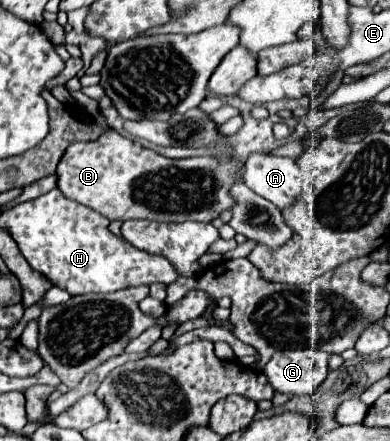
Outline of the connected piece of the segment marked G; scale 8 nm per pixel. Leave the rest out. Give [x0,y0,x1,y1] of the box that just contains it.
[264,349,328,395]

